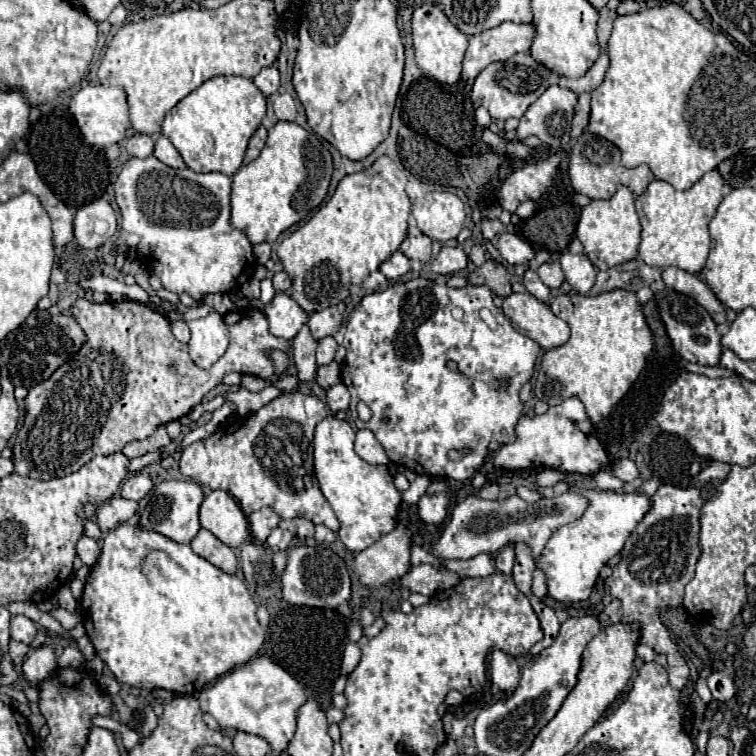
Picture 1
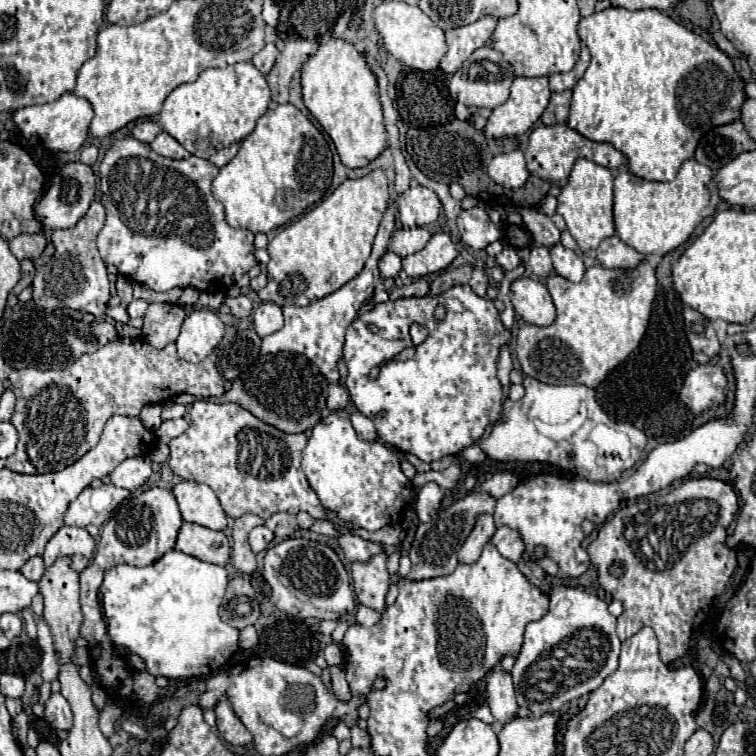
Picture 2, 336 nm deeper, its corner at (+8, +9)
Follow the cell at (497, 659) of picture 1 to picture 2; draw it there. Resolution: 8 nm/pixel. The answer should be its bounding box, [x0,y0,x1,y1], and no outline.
[487,668,517,724]

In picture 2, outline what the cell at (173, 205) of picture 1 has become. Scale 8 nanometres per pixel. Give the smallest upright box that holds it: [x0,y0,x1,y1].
[97,136,257,292]

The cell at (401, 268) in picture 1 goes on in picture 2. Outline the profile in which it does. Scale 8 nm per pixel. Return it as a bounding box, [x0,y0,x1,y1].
[379,250,401,278]

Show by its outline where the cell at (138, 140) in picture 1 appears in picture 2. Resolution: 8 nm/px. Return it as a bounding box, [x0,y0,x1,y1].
[131,120,159,144]

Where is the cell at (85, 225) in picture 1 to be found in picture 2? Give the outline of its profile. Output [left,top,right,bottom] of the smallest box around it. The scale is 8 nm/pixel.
[35,162,95,230]

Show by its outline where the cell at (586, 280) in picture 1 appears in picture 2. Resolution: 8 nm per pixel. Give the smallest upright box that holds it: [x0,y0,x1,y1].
[551,244,585,282]

